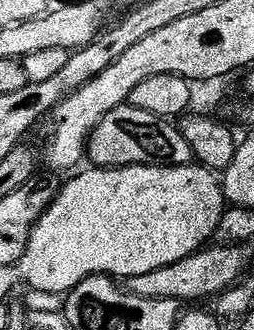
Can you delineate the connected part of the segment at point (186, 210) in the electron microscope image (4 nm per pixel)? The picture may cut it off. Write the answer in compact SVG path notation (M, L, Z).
M194 163L192 165L132 165L131 167L123 167L122 169L103 169L100 167L89 167L89 170L86 173L78 172L76 175L78 177L73 177L70 179L66 185L62 184L57 191L57 198L49 204L48 211L43 214L39 220L35 223L35 227L31 231L31 239L27 243L27 247L23 251L23 255L21 256L19 262L19 270L21 269L21 277L26 281L27 284L30 285L31 288L34 289L37 293L58 293L58 295L64 295L69 292L69 290L74 289L79 283L83 283L83 279L87 279L88 277L96 277L98 275L104 275L106 277L111 277L114 279L128 279L134 277L135 275L147 275L147 271L155 271L159 267L167 267L171 263L179 263L179 259L183 259L184 257L189 257L191 254L196 253L198 249L202 248L206 243L213 241L213 232L219 227L219 219L223 216L227 208L227 202L225 199L225 191L220 180L217 181L212 172L210 170Z

